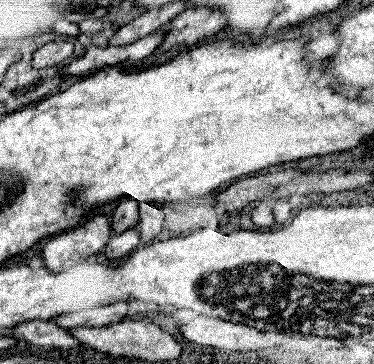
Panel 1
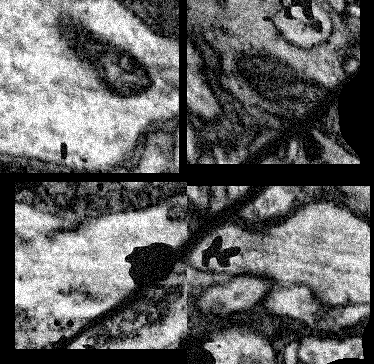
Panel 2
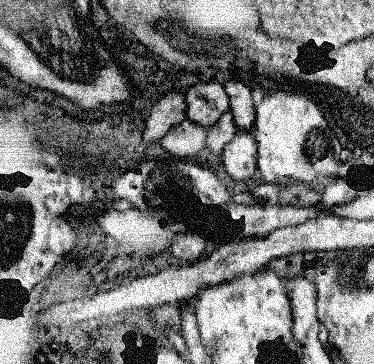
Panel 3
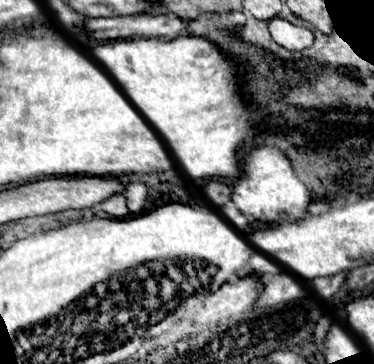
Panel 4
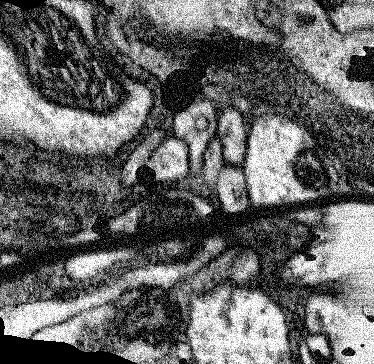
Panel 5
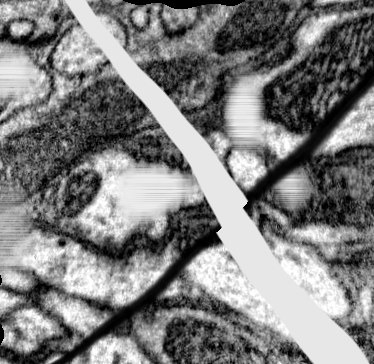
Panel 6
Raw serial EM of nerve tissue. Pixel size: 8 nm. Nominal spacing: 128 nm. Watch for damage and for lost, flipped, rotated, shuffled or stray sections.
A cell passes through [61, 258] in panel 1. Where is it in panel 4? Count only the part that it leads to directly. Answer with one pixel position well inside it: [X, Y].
[269, 192]

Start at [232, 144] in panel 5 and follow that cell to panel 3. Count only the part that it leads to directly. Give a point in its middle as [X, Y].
[242, 104]

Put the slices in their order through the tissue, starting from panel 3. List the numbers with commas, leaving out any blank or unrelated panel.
3, 5, 6, 2, 4, 1

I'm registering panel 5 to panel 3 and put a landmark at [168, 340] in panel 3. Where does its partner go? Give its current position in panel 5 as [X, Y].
[154, 340]

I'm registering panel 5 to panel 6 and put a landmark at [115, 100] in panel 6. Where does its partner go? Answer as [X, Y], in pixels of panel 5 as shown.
[274, 80]

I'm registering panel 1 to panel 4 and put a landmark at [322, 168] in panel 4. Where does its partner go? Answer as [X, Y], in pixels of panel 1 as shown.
[26, 217]

